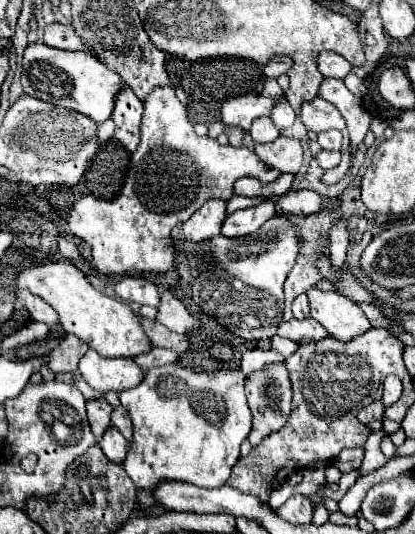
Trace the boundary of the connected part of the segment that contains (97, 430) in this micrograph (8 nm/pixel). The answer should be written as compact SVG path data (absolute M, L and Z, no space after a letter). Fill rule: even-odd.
M94 399L94 401L88 401L86 403L86 411L88 411L90 429L92 429L94 437L100 439L104 435L104 431L110 427L112 407L104 399Z

